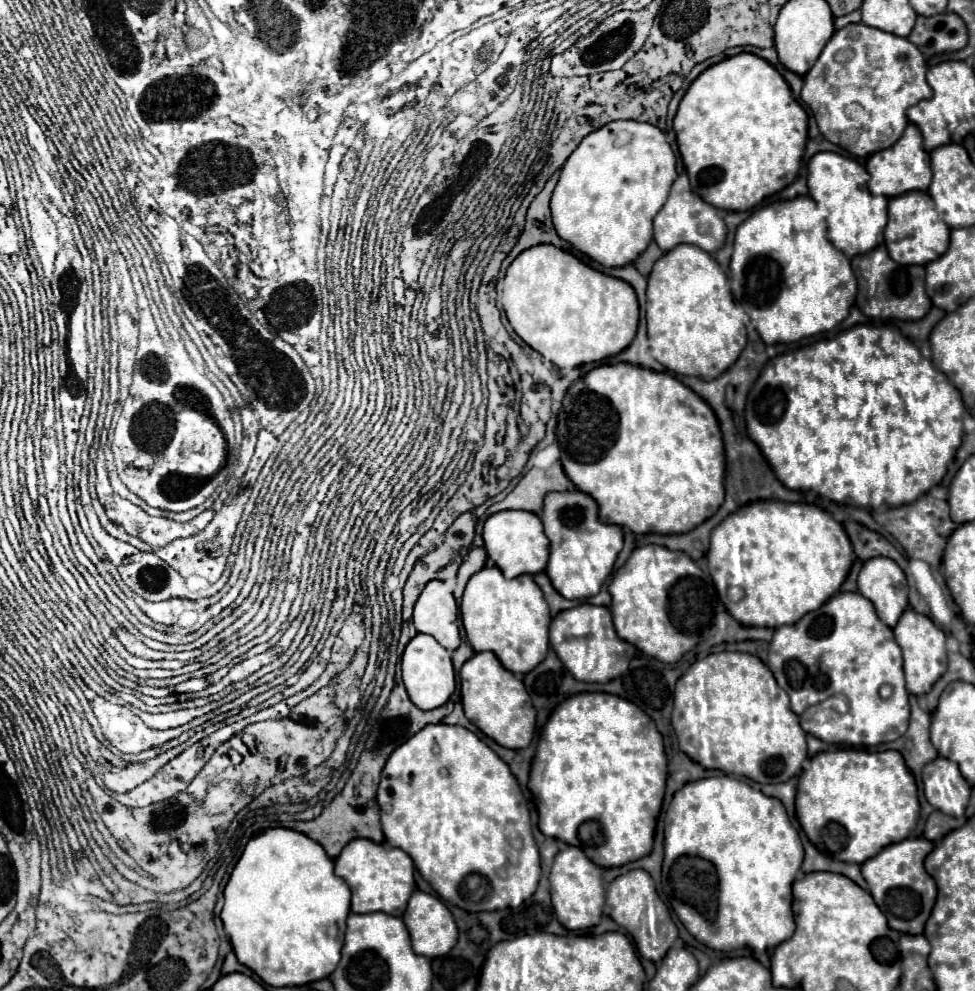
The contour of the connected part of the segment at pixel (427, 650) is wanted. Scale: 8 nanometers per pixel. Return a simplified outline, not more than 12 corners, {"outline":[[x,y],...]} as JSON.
{"outline":[[417,634],[401,672],[411,702],[443,706],[455,692],[451,652]]}

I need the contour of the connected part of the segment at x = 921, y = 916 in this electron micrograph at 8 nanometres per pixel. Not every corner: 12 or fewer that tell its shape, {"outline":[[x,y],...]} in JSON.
{"outline":[[907,838],[861,864],[891,928],[923,934],[937,898],[923,860]]}

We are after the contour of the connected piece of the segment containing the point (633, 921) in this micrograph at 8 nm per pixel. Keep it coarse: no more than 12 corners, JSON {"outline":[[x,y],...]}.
{"outline":[[645,870],[607,886],[604,913],[659,962],[677,938]]}

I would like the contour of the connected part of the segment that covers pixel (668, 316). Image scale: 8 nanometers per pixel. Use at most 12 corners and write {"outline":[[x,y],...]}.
{"outline":[[693,244],[649,274],[651,354],[717,378],[747,344],[745,310]]}

